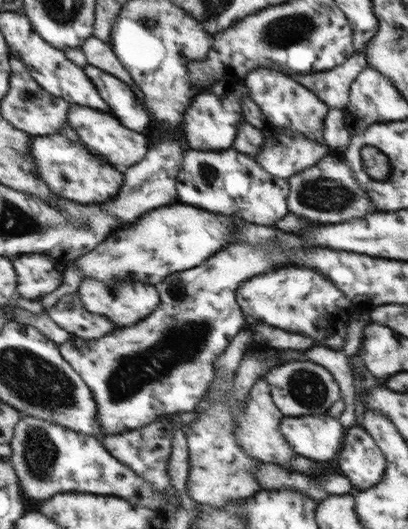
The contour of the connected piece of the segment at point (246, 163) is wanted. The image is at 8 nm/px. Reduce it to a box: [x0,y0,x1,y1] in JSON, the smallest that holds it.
[177,147,290,226]

